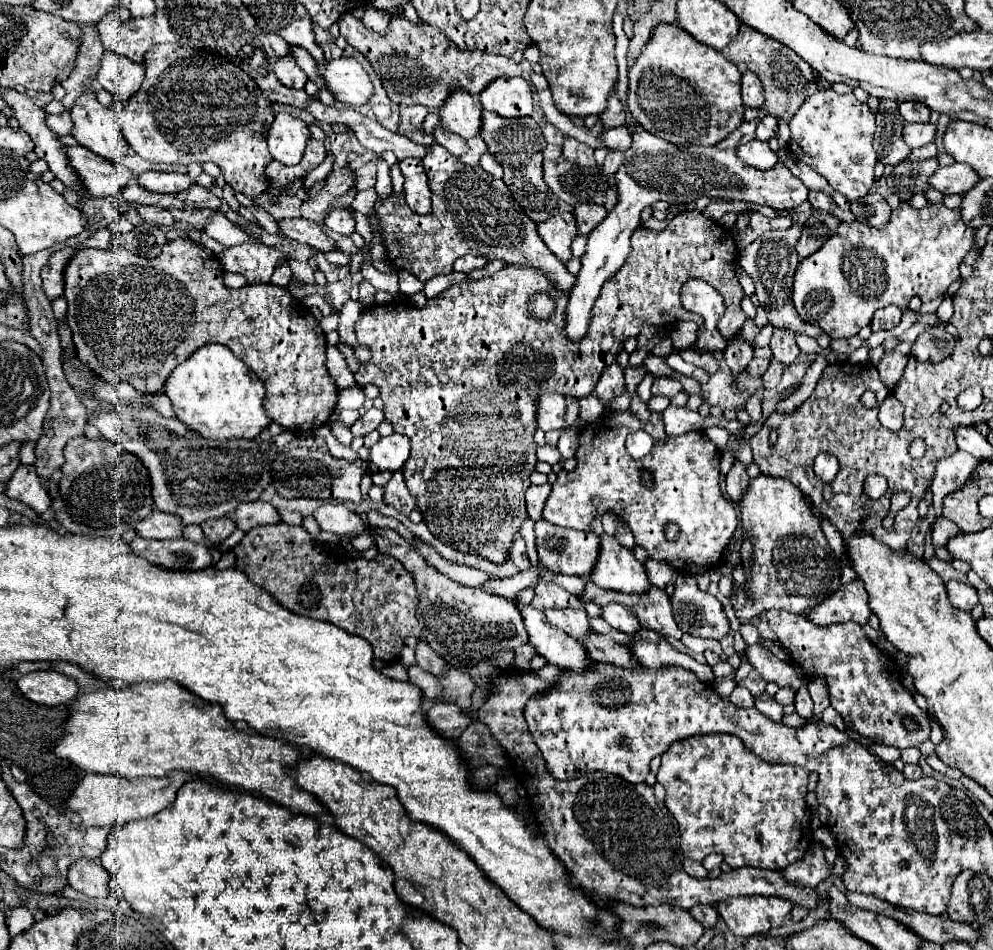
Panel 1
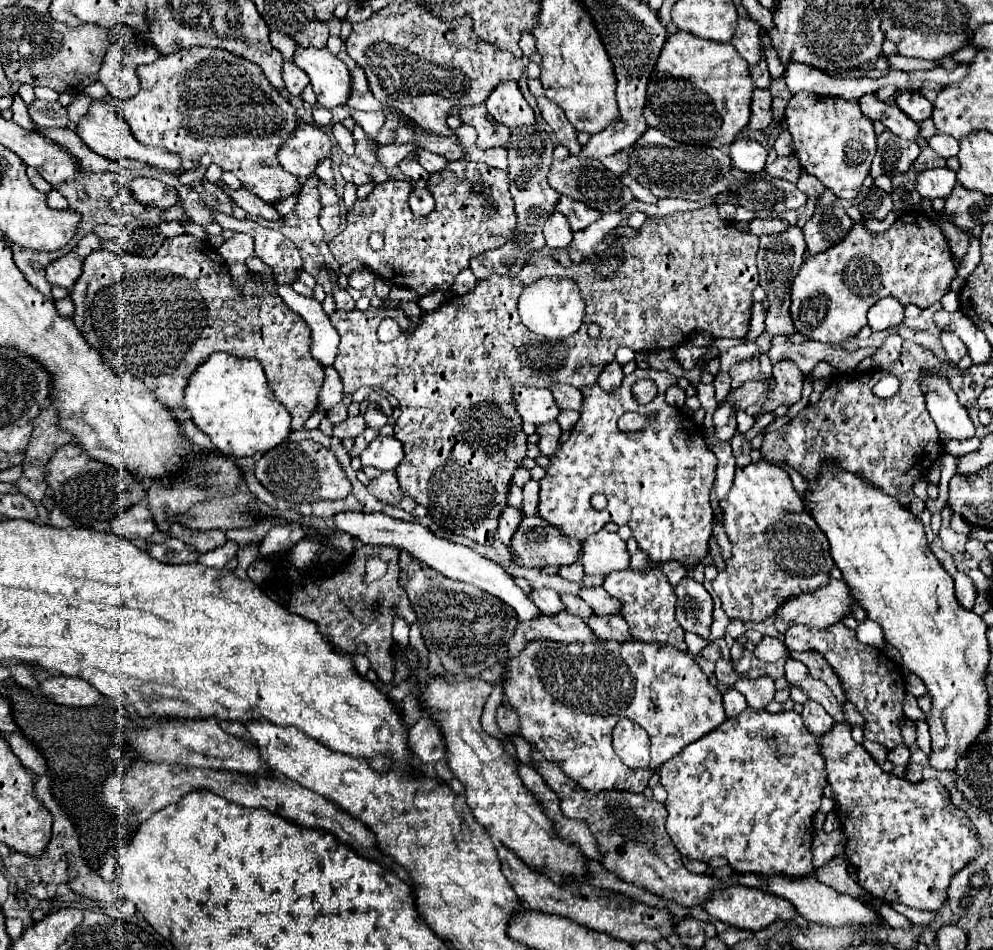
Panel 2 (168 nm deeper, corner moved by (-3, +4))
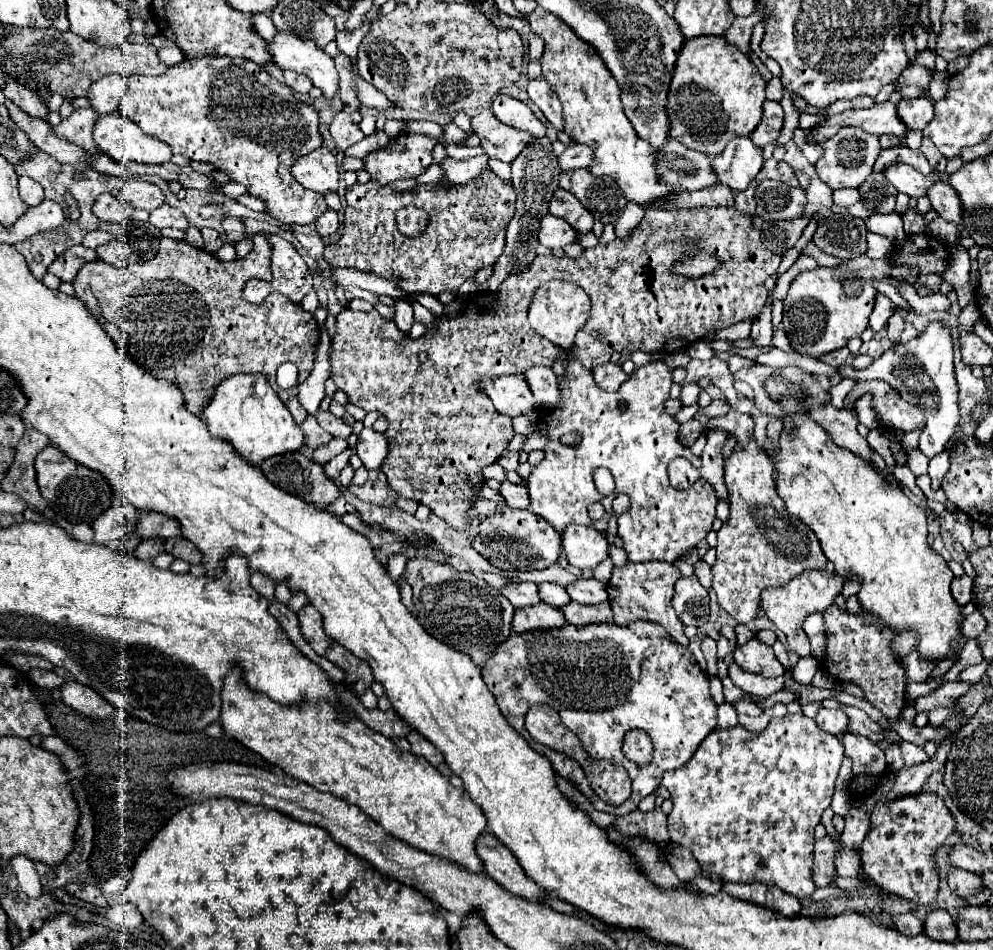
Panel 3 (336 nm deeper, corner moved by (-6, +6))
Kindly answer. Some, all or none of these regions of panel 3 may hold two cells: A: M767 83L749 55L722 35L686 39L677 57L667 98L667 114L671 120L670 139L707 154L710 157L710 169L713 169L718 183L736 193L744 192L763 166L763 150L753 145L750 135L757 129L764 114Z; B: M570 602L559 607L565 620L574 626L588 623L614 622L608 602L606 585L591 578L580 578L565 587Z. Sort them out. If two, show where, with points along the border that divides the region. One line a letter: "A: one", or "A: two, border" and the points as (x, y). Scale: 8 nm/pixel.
A: two, border (749, 137), (734, 137), (719, 153), (710, 157)
B: two, border (570, 601), (577, 601), (579, 603), (607, 601)

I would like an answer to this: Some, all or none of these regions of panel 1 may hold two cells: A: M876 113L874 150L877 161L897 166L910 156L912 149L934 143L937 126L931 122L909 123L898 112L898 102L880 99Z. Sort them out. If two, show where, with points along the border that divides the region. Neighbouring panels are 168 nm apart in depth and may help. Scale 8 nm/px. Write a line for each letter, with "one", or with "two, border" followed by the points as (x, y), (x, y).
A: two, border (904, 121), (901, 130), (902, 139), (911, 149)

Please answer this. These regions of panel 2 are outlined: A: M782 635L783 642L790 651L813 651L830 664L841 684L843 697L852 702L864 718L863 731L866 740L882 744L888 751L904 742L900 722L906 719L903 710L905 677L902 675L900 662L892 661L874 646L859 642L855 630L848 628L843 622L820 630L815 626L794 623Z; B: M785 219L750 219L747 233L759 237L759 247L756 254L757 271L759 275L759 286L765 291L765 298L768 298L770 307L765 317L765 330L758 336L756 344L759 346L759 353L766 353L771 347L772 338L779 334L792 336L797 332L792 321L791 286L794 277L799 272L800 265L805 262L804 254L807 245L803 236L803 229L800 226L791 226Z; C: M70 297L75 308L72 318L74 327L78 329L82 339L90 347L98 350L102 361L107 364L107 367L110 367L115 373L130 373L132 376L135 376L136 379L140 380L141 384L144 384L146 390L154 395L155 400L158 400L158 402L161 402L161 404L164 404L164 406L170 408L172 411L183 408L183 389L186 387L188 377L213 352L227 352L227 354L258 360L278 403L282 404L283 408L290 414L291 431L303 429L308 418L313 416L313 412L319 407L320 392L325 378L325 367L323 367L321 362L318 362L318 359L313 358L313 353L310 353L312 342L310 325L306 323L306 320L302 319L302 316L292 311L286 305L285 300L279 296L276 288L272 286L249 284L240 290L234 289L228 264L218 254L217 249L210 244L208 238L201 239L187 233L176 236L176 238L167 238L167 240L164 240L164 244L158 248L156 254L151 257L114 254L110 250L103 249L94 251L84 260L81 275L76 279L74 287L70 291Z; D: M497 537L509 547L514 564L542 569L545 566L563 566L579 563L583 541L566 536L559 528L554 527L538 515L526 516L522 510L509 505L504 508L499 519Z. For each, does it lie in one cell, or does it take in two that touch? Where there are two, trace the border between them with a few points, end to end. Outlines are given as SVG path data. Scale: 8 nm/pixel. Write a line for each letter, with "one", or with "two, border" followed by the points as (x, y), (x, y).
A: one
B: two, border (790, 226), (777, 233), (765, 234), (759, 237)
C: one
D: two, border (523, 515), (516, 526), (509, 546)

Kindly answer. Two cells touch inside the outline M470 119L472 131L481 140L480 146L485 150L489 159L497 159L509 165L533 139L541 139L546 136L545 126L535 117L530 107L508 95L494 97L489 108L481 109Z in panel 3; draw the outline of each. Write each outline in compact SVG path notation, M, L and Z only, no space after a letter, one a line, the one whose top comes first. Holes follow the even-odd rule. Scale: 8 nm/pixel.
M508 95L494 97L492 105L493 114L500 122L524 132L529 132L534 139L544 138L545 126L535 117L527 104Z
M481 109L471 116L472 131L477 134L481 148L489 159L511 165L522 150L533 141L533 135L499 121L492 109Z

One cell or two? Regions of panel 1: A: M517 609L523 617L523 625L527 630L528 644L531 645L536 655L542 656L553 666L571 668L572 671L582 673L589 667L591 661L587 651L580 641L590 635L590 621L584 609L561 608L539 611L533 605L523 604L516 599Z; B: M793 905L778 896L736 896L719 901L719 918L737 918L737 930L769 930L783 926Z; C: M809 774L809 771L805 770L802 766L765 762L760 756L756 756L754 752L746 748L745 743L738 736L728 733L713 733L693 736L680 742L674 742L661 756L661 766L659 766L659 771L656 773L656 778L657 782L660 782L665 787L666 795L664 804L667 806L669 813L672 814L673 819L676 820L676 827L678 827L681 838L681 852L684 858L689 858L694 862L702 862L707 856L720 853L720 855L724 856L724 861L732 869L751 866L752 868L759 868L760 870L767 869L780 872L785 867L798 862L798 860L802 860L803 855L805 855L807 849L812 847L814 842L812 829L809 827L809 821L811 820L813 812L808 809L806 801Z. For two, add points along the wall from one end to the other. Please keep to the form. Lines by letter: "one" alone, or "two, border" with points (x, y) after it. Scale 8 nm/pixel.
A: two, border (544, 611), (544, 616), (551, 623), (579, 641)
B: one
C: one

